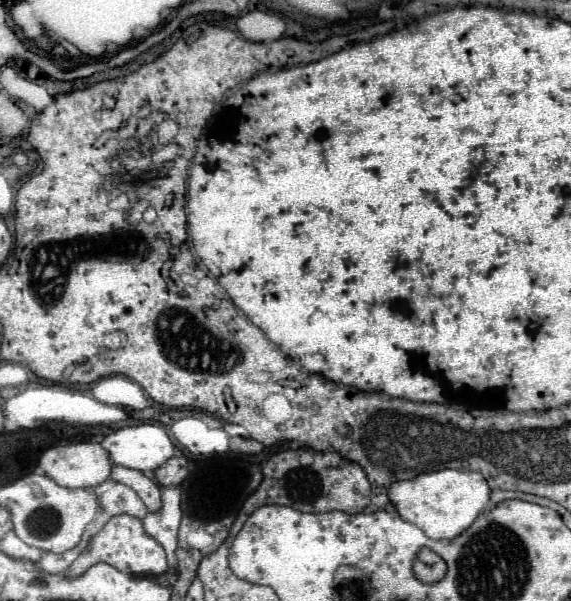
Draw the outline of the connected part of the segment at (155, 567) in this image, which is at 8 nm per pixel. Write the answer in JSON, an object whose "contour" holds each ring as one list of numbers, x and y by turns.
{"contour":[[127,516,111,518,107,522,107,526,91,540,87,552,73,562,73,566,69,568,69,576,77,578,99,562,105,562,105,564,117,568,119,572,129,572,129,574,131,572,133,574,163,574,163,572,167,572,167,562,165,562,165,554,161,554,161,552,163,552,163,548,151,536,143,534,143,526,141,526,139,518,127,518]]}

